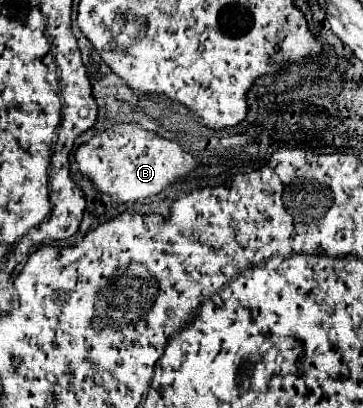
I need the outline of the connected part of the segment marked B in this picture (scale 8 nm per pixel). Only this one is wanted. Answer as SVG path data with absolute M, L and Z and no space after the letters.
M114 123L110 129L94 135L86 145L76 149L76 163L80 173L90 177L100 193L110 193L116 201L152 197L200 167L198 159L186 153L178 143L162 139L144 131L140 125L130 123Z

